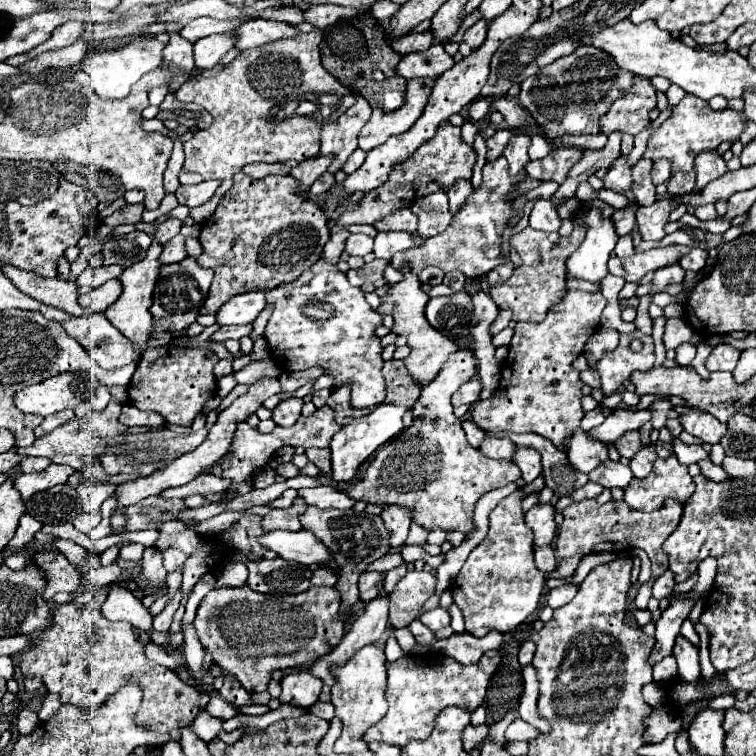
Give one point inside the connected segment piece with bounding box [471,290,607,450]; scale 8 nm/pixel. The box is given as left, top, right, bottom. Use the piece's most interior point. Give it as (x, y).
(540, 391)

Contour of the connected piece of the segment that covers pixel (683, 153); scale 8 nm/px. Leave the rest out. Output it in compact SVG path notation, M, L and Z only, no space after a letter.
M685 94L685 98L675 106L671 118L667 118L651 134L643 158L649 158L653 162L659 158L667 158L671 162L671 174L689 172L689 170L693 170L695 156L701 150L713 150L725 140L733 140L733 142L739 140L743 126L745 124L741 122L741 112L735 112L729 108L717 112L717 110L711 110L711 106L707 102L701 102L701 98L693 98L691 94Z

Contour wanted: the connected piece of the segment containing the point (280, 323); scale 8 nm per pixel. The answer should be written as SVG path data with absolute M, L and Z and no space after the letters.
M317 260L291 286L269 290L265 300L273 308L265 328L265 340L271 360L279 370L299 372L313 366L323 368L333 376L333 388L351 384L351 404L355 408L371 408L385 400L385 382L381 376L383 348L375 336L375 328L381 326L381 314L367 304L361 288L351 286L335 264Z

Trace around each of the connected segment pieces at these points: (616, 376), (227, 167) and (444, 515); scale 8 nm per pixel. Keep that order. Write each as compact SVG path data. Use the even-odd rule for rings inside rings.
M635 330L633 334L621 334L619 346L613 352L605 354L597 364L605 396L617 392L617 388L631 376L631 372L651 370L653 364L655 352L651 336L645 336L639 330ZM631 340L639 340L643 348L639 352L631 352Z
M317 28L309 34L275 40L265 46L241 52L231 64L221 68L221 72L217 72L215 76L195 78L185 82L177 90L177 100L201 104L213 116L213 122L207 130L197 130L195 136L183 144L185 146L183 168L187 172L199 172L205 180L227 180L233 178L237 172L241 172L241 168L249 162L285 162L285 160L301 162L305 158L317 156L319 134L323 124L335 122L355 102L355 96L321 66L321 54L319 54L321 38L323 32ZM291 102L295 104L309 102L313 110L309 110L307 114L297 114L297 112L289 114L287 106Z
M459 348L449 356L437 378L429 382L419 400L413 406L415 426L409 426L399 434L397 440L383 444L367 466L365 478L357 484L339 484L337 488L347 492L355 500L371 504L397 504L411 512L413 524L419 524L427 532L459 530L463 534L473 530L473 508L475 502L509 482L521 478L521 470L511 460L493 460L479 454L477 448L469 446L461 420L455 418L451 396L453 392L477 374L475 354L469 348Z

